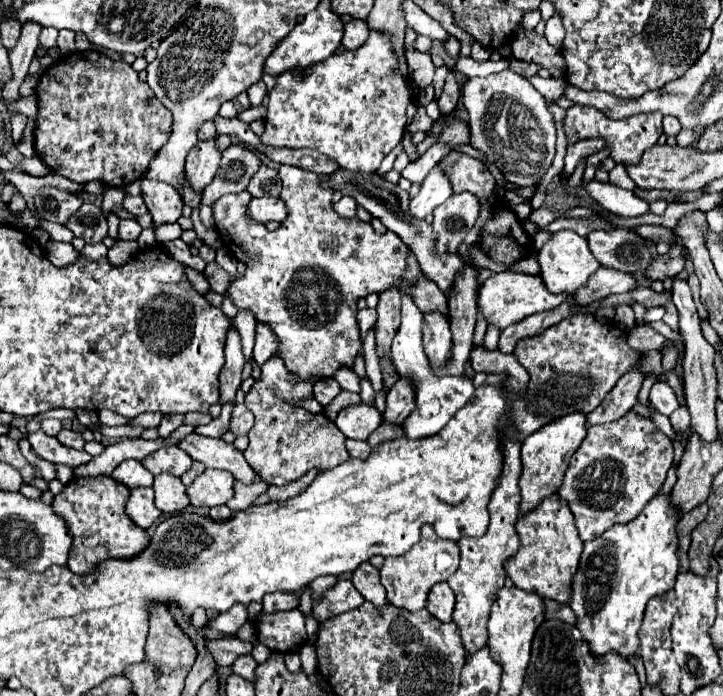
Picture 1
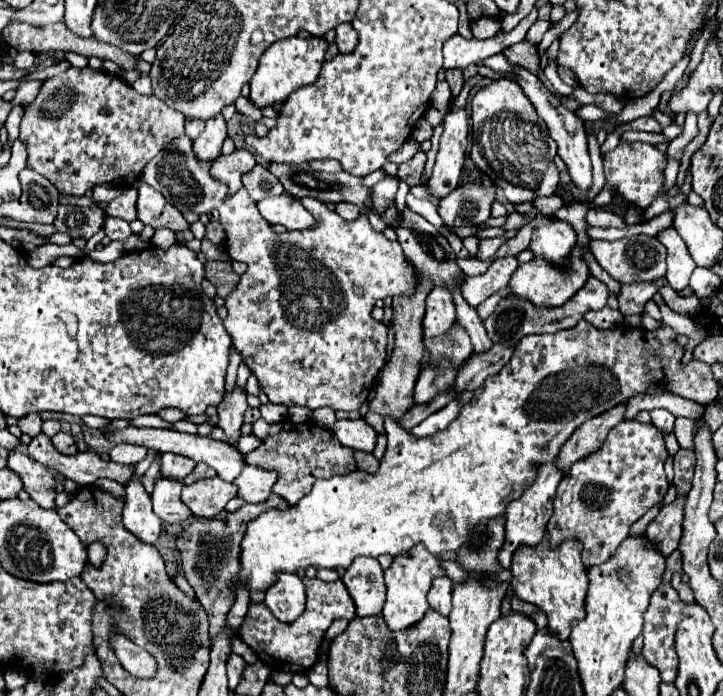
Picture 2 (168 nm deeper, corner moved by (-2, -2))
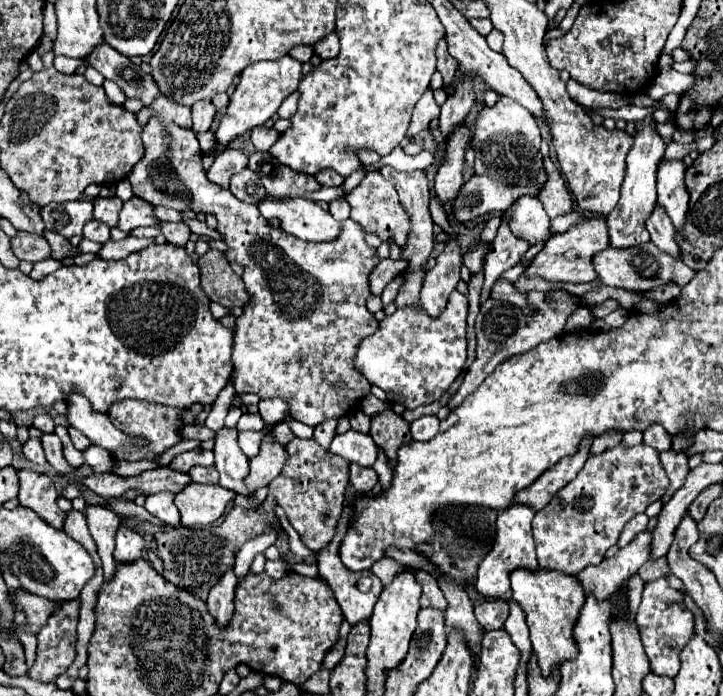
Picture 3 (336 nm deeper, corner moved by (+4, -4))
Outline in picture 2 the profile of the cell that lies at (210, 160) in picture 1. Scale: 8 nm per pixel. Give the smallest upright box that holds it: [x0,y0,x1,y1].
[193,114,227,164]

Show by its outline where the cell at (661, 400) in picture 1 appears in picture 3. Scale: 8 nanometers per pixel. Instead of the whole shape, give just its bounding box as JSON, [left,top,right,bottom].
[643,424,671,452]

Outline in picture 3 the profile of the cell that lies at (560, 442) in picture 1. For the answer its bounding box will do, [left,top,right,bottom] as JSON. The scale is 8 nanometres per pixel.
[475,504,539,600]

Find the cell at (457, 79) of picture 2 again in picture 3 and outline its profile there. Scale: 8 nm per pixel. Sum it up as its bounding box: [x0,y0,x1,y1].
[437,38,457,86]

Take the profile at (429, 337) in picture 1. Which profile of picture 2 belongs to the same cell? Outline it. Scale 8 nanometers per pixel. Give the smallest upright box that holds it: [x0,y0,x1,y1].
[423,286,455,338]

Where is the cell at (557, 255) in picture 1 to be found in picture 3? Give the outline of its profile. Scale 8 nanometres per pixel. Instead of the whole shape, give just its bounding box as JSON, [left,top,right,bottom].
[505,196,551,244]

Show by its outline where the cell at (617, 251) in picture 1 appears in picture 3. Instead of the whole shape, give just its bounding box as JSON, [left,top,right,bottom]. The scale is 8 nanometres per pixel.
[593,242,695,292]

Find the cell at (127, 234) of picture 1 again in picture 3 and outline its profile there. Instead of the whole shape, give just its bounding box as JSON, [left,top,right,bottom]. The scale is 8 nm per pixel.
[71,220,109,246]

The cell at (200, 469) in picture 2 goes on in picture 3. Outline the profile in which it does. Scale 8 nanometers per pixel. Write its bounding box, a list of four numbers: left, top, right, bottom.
[189,466,219,484]

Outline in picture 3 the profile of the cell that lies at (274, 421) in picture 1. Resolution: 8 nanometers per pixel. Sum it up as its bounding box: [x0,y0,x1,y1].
[269,438,349,552]

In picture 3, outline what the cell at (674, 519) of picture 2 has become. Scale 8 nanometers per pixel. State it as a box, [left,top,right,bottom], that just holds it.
[579,532,651,600]

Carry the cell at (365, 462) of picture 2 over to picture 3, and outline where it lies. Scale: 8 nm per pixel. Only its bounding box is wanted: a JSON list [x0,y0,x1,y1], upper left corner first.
[349,464,379,492]

